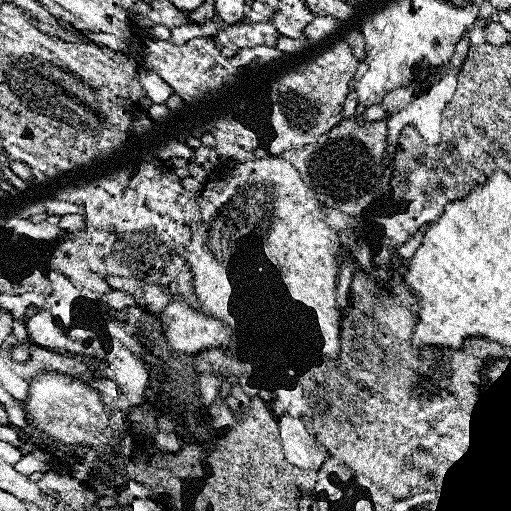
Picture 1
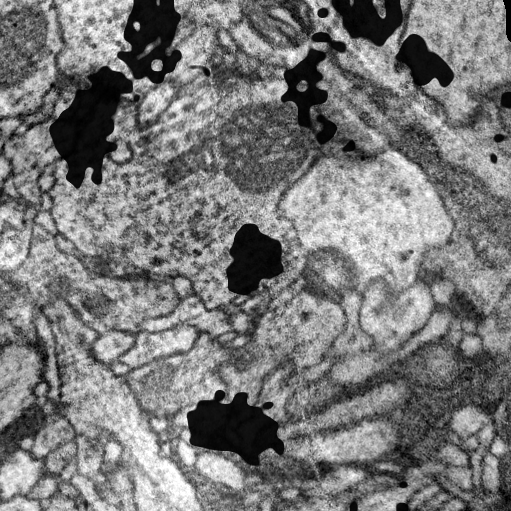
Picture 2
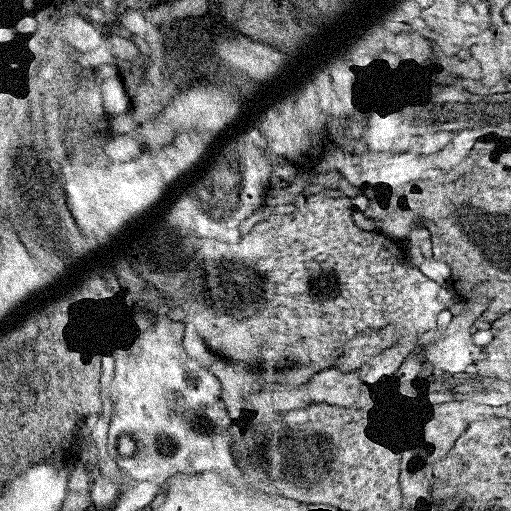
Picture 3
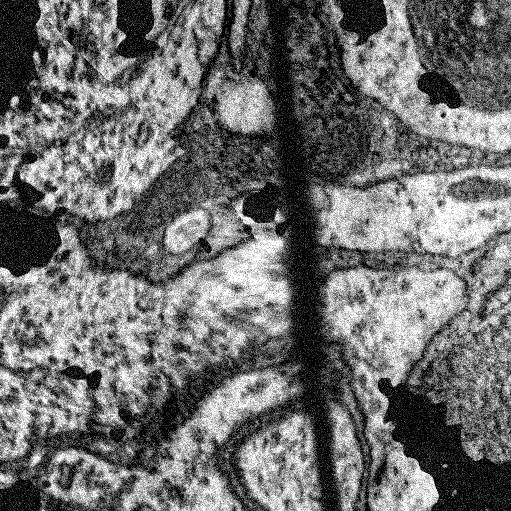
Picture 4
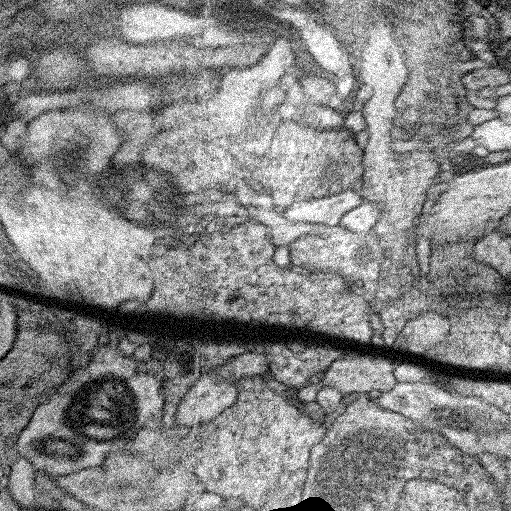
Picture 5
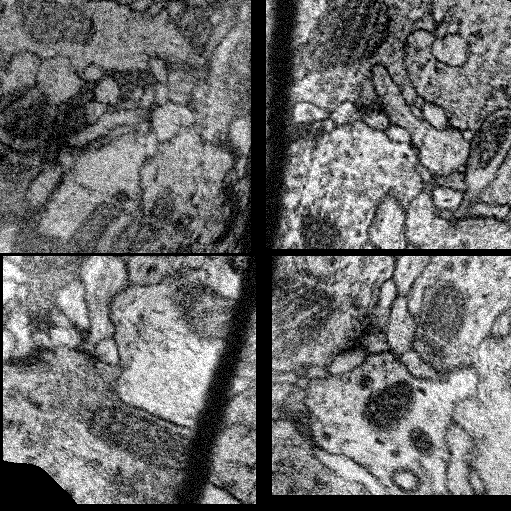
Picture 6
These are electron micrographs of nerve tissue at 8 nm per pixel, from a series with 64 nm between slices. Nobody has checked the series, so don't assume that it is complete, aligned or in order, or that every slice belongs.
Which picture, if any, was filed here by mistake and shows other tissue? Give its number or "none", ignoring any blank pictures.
4

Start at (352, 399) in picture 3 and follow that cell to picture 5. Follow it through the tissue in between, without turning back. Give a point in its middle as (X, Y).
(207, 400)

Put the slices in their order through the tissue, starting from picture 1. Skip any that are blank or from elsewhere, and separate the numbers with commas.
1, 3, 6, 2, 5

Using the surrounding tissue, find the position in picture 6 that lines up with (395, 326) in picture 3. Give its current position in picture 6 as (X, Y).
(387, 183)

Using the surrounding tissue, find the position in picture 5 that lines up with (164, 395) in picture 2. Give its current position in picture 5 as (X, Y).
(335, 152)

